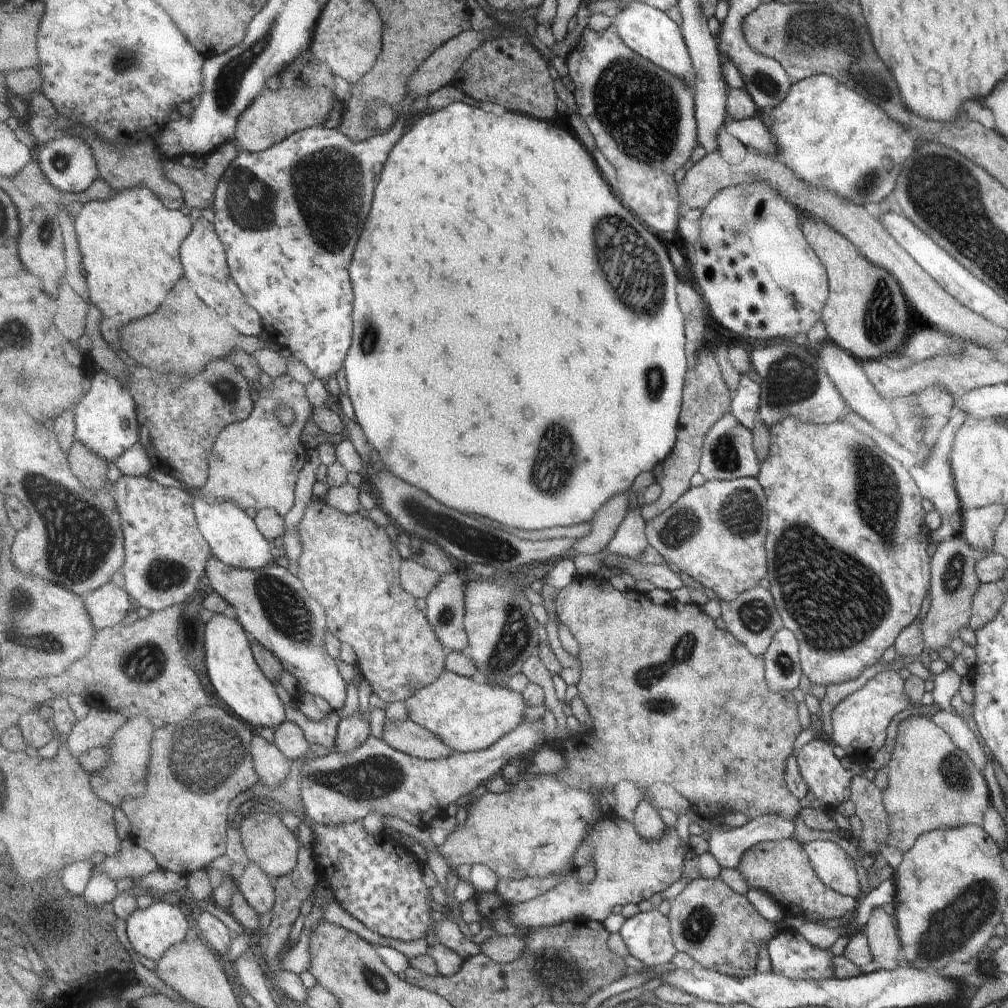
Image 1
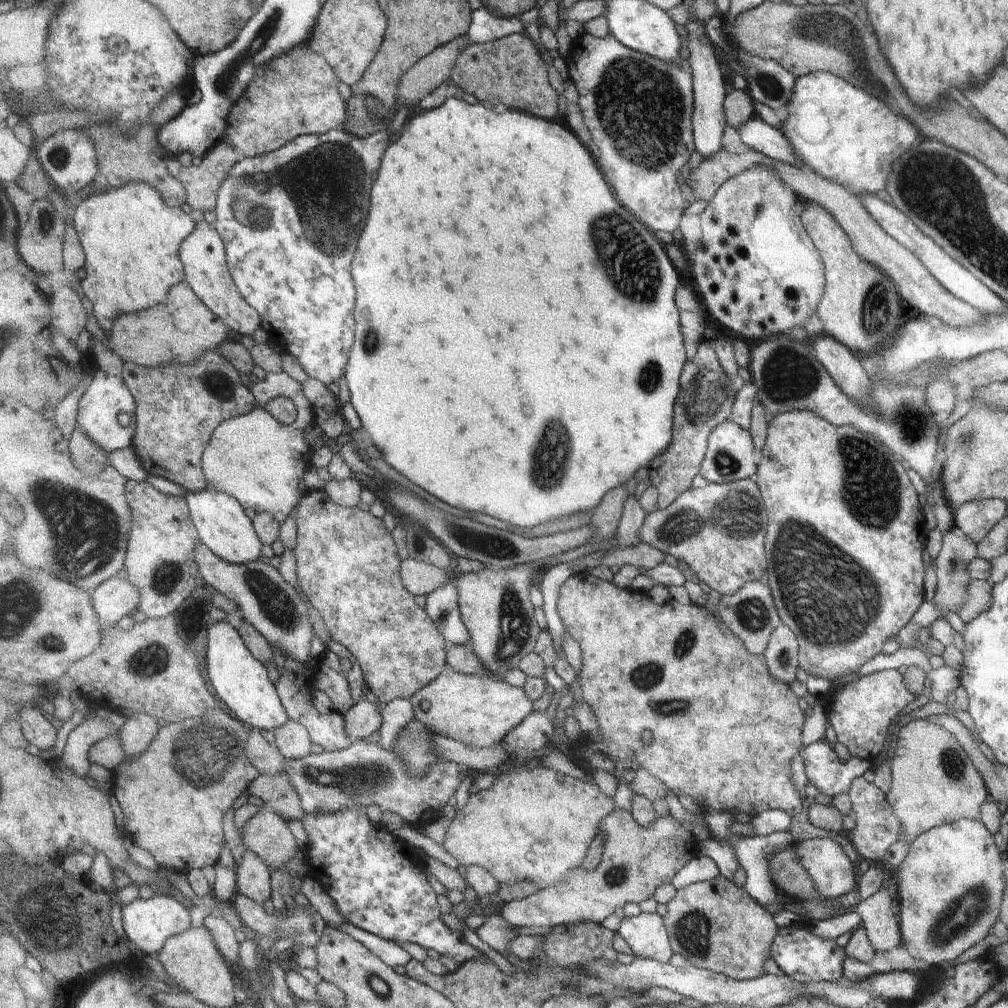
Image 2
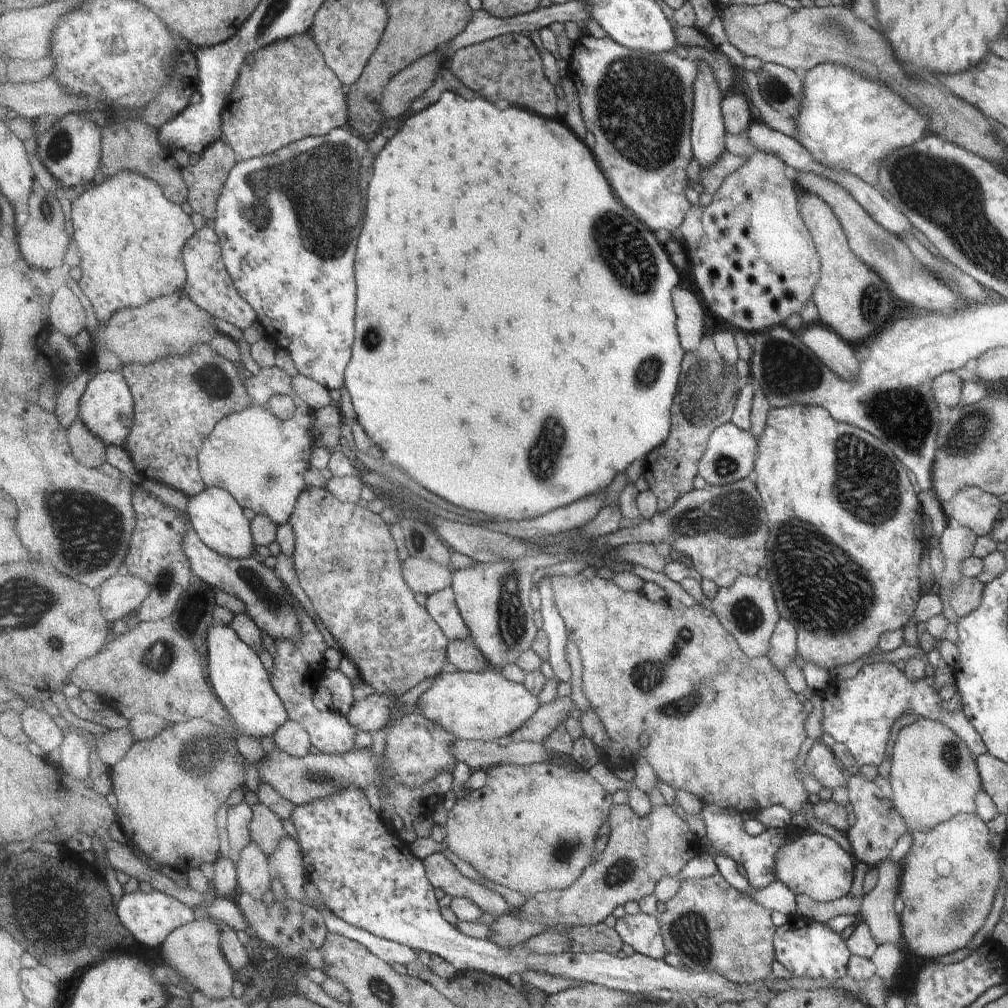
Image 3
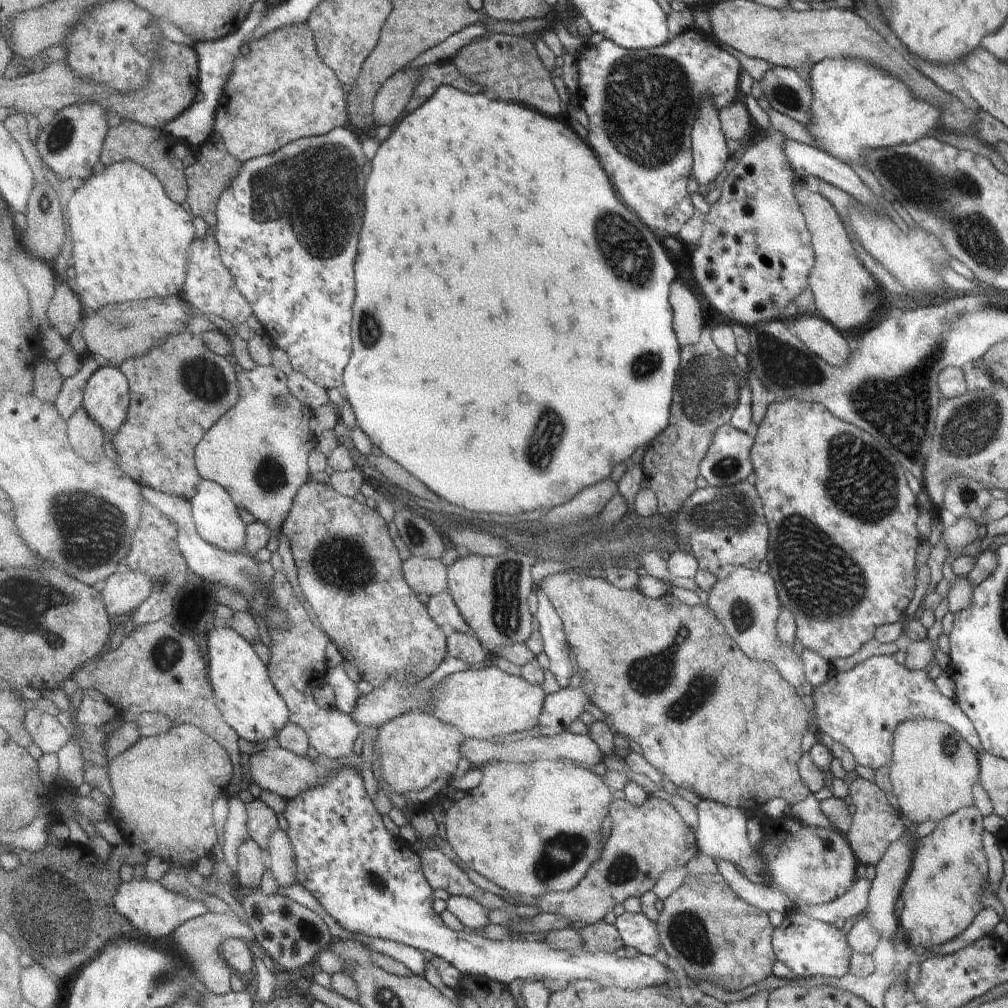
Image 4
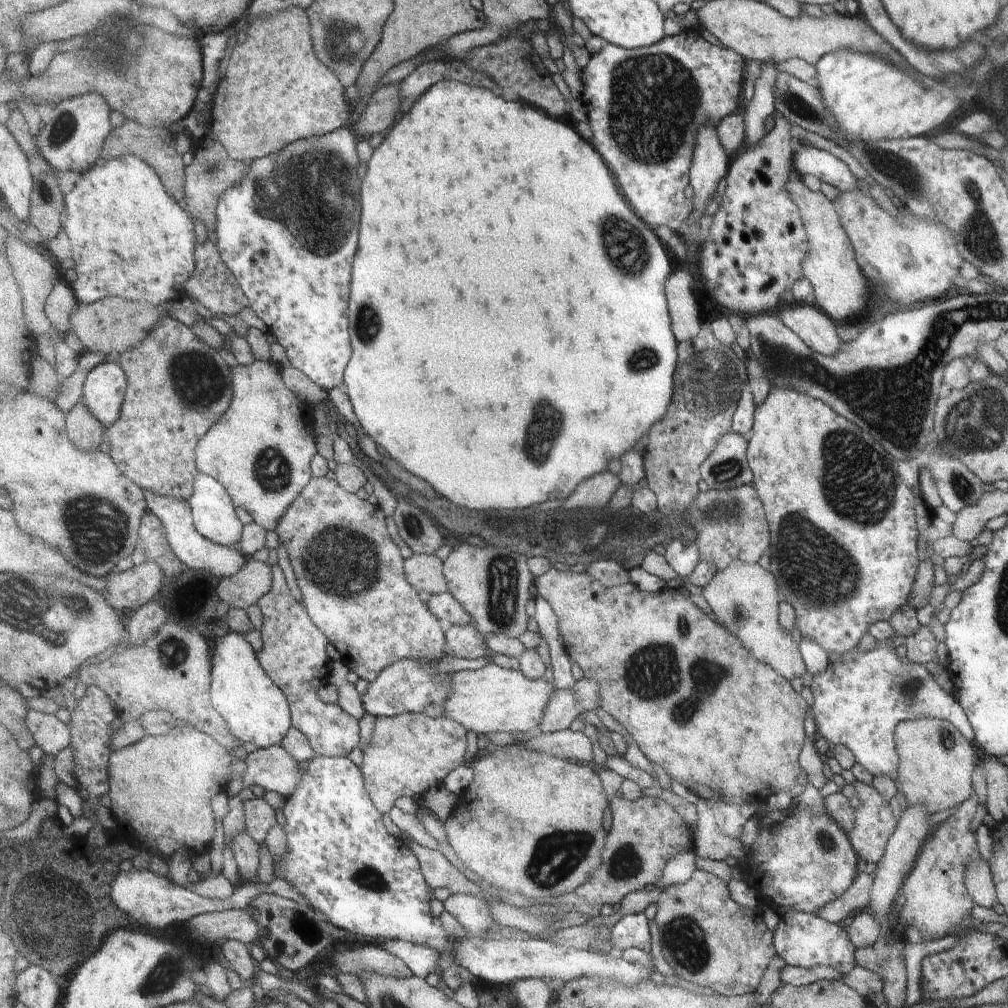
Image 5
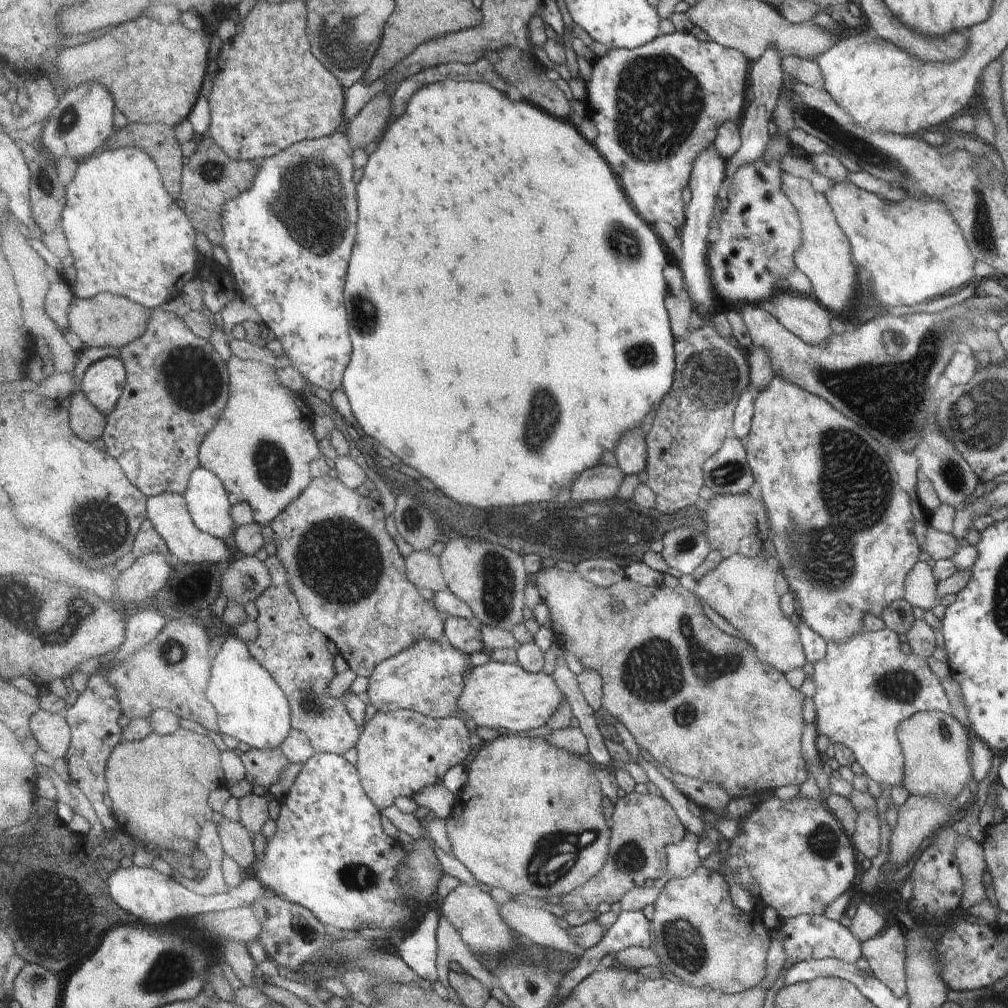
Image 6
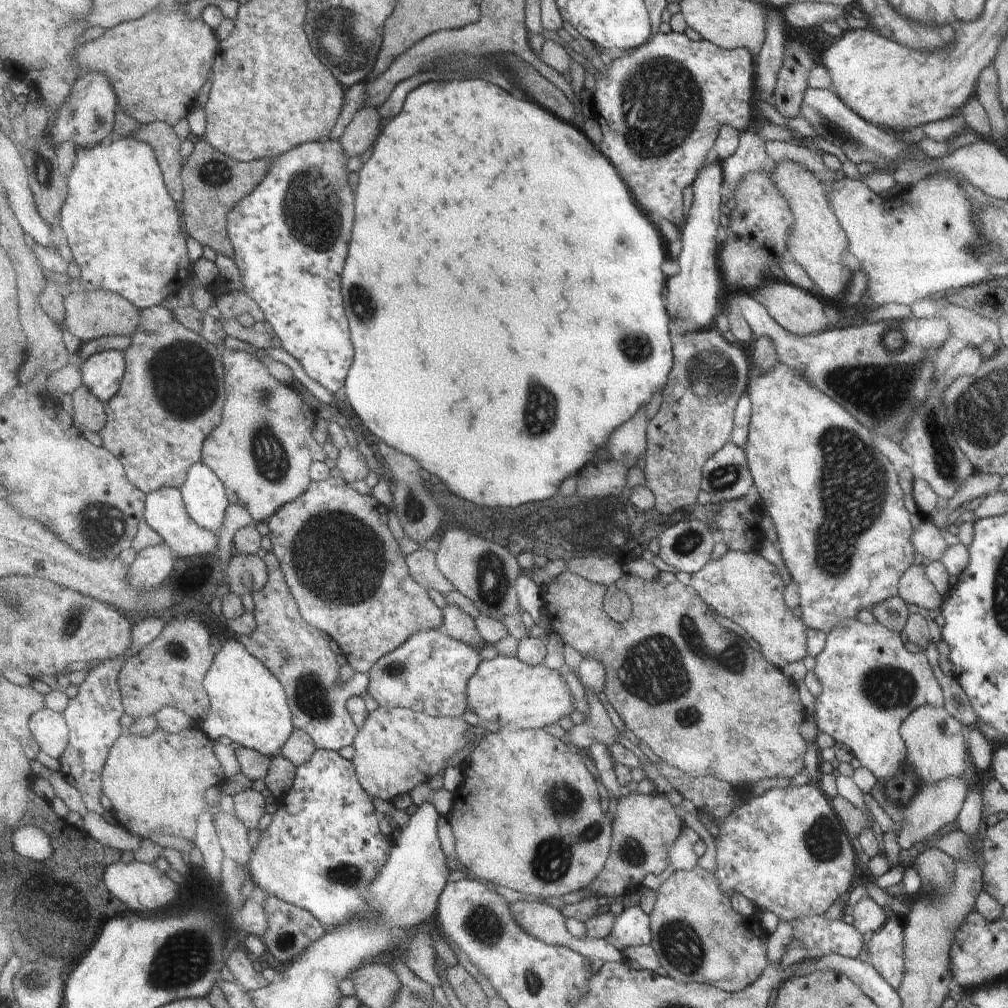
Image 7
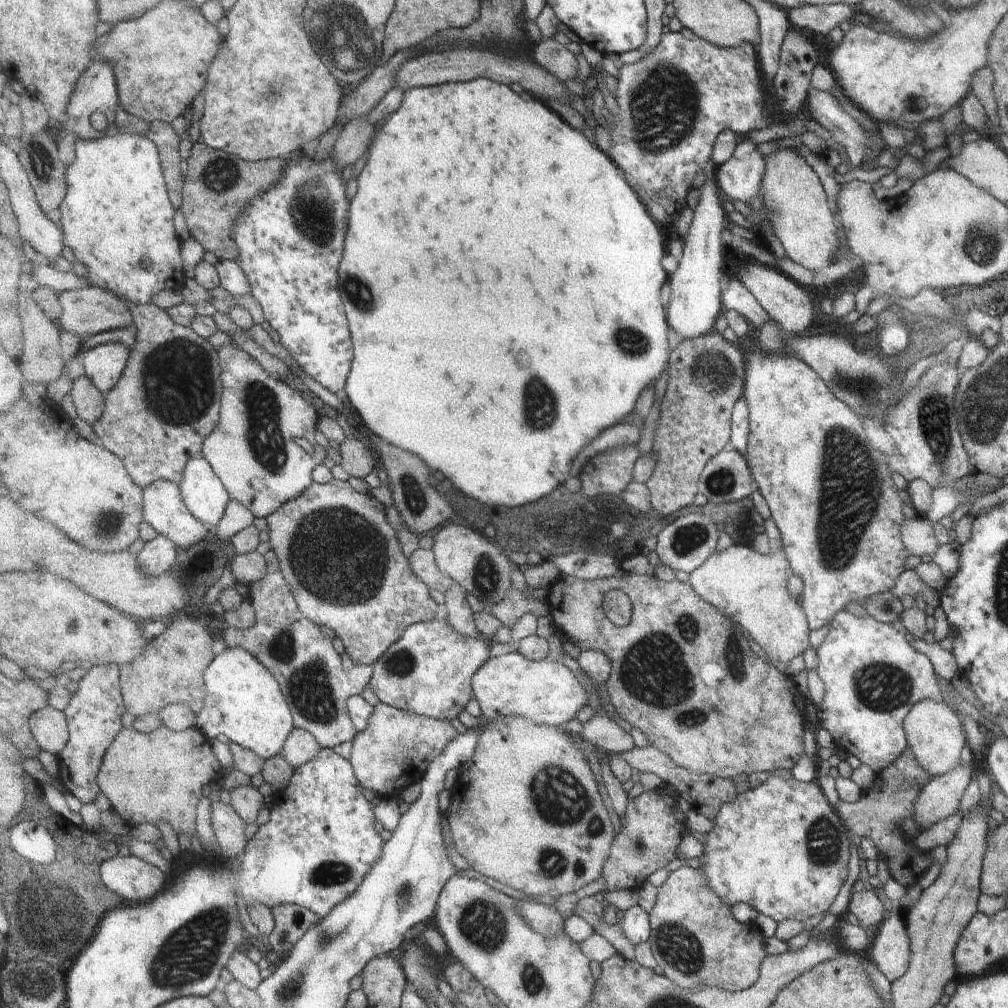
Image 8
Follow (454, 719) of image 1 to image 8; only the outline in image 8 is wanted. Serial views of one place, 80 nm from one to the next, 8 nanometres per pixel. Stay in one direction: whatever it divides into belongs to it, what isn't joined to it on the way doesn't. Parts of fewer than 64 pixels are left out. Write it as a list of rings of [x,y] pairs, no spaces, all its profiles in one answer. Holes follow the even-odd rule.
[[[519,651],[491,657],[472,678],[474,698],[489,722],[520,716],[538,725],[562,727],[588,704],[587,692],[577,676],[559,662],[532,661]]]

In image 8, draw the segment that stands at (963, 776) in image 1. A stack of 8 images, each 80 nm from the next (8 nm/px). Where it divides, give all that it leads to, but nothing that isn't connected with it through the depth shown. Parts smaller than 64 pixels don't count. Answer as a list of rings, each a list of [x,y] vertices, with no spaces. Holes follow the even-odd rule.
[[[923,699],[911,706],[902,722],[906,744],[913,753],[915,762],[931,780],[940,777],[959,765],[959,754],[965,744],[965,735],[959,716],[949,710],[943,702]]]

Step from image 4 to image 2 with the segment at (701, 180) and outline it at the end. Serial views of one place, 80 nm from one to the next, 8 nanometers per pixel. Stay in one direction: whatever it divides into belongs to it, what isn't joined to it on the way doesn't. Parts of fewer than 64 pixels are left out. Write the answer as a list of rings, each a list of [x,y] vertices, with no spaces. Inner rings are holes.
[[[695,18],[686,24],[688,39],[685,42],[686,63],[692,68],[694,79],[694,116],[692,119],[693,136],[696,143],[696,152],[701,152],[705,158],[720,153],[723,149],[723,132],[728,125],[724,103],[728,98],[725,76],[721,70],[721,64],[715,56],[715,46],[711,46],[711,40],[705,32],[705,26]]]

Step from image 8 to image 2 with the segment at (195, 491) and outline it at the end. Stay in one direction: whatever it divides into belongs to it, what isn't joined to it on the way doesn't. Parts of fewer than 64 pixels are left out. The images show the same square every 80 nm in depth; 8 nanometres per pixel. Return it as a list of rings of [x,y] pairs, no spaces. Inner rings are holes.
[[[205,490],[197,494],[189,493],[186,502],[202,542],[214,554],[232,564],[245,564],[263,559],[263,544],[256,534],[254,524],[232,495],[217,490]]]

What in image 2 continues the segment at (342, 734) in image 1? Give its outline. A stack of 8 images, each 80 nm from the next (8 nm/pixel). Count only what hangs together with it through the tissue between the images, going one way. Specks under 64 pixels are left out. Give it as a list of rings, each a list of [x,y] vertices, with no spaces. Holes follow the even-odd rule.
[[[365,699],[358,701],[352,709],[344,715],[345,730],[349,732],[349,738],[365,741],[365,738],[369,738],[373,732],[380,731],[384,722],[381,710],[382,706],[383,704],[381,704],[381,702],[367,702]]]

